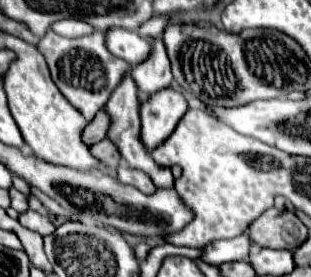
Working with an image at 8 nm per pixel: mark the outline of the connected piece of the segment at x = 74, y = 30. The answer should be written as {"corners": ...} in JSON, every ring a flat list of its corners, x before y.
{"corners":[[65,19,65,21,55,21,51,25,51,29,57,33,57,35,65,35,65,37,85,37,87,33,93,33,95,29,83,21,77,21,77,19]]}

